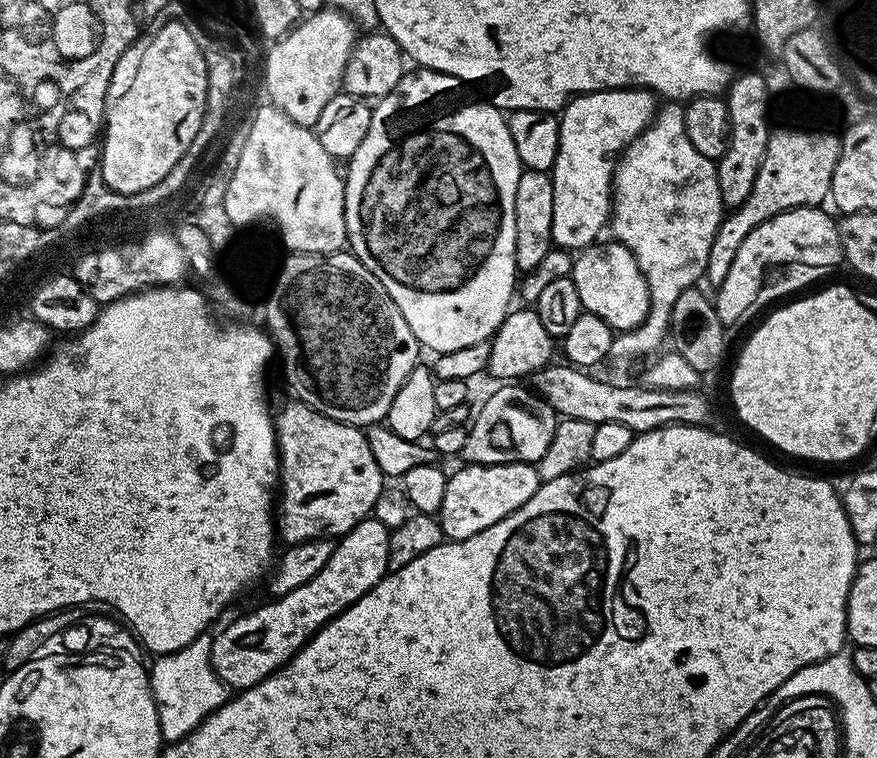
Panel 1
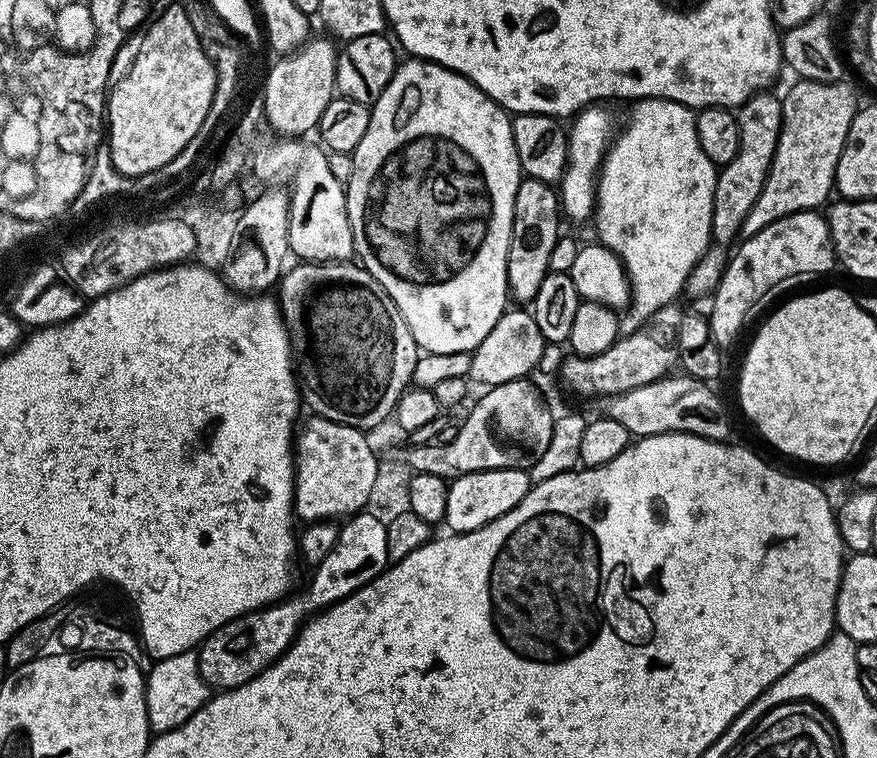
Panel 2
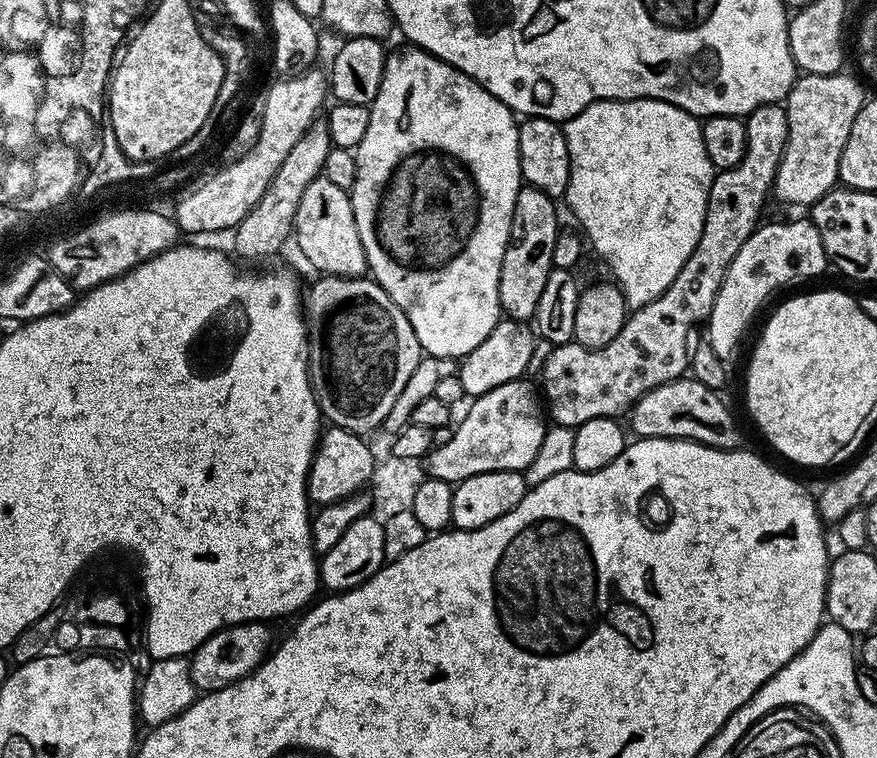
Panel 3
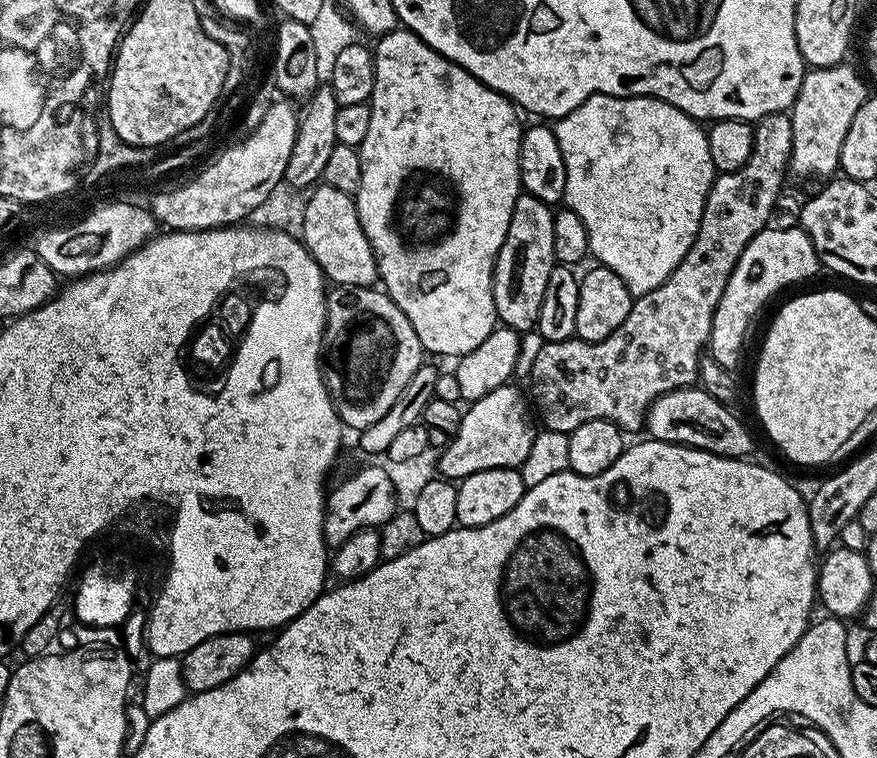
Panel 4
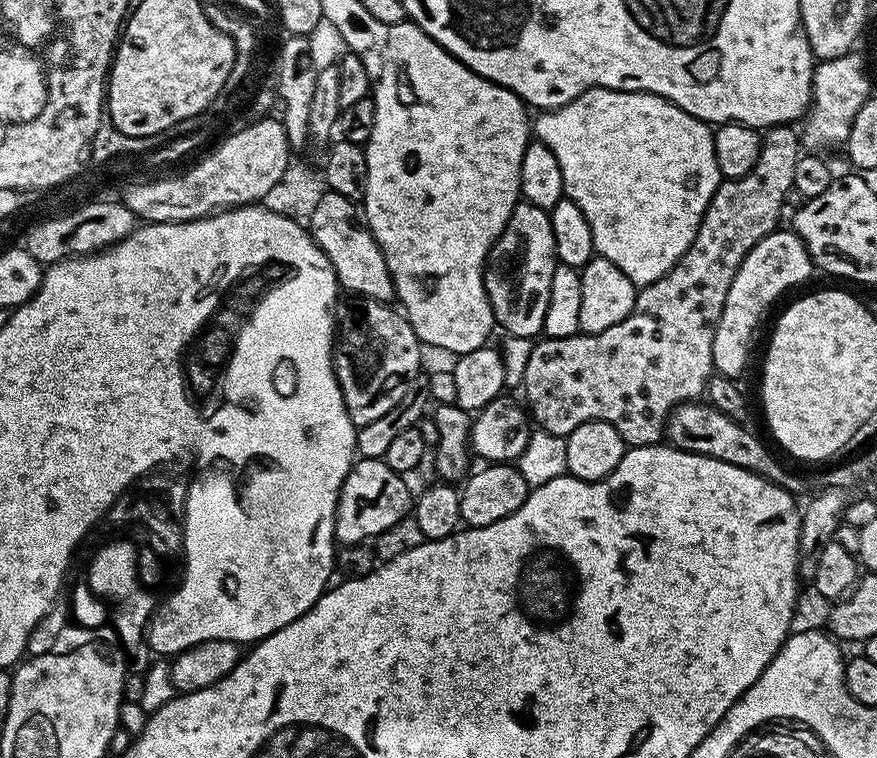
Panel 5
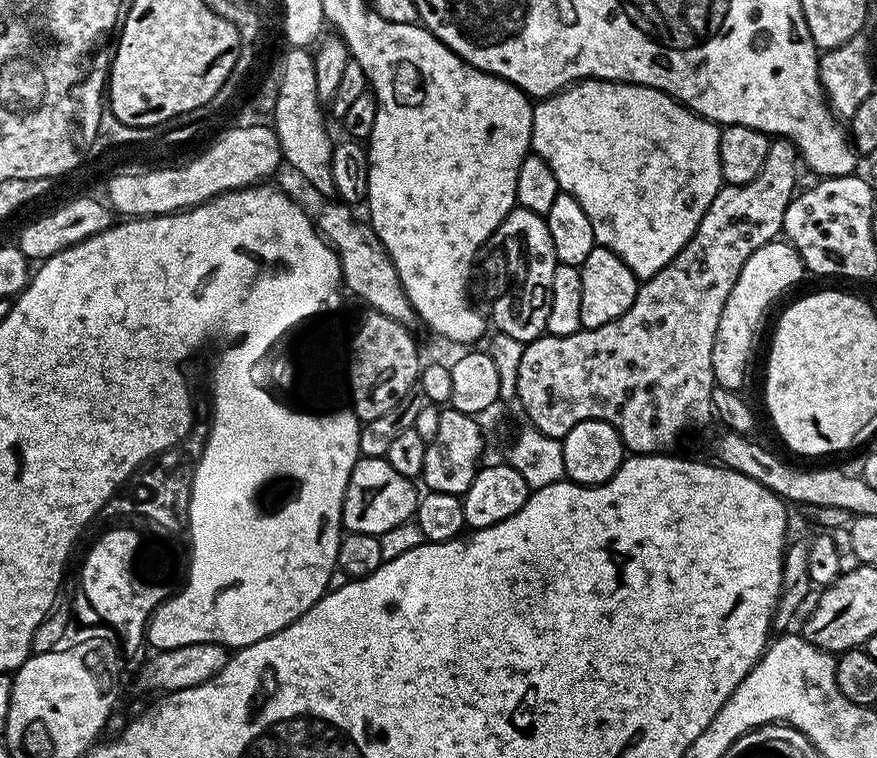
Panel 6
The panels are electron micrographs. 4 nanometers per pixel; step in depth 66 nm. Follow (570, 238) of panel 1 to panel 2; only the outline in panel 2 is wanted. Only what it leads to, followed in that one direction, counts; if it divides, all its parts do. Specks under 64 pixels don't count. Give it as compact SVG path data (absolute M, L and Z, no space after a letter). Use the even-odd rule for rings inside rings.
M589 106L582 109L571 121L572 128L570 124L567 129L568 165L558 185L560 206L567 219L569 216L572 220L584 220L593 215L596 206L596 178L604 162L604 154L614 139L612 116L604 108L607 107Z

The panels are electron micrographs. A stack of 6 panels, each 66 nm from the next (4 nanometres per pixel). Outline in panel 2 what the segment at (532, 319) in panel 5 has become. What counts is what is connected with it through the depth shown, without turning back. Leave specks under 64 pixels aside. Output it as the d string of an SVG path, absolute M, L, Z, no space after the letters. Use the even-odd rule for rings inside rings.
M521 179L518 194L514 194L514 222L506 262L508 290L513 301L531 302L538 294L538 286L542 286L548 277L550 253L554 251L554 242L558 242L562 234L560 220L562 221L562 209L557 189L546 182Z

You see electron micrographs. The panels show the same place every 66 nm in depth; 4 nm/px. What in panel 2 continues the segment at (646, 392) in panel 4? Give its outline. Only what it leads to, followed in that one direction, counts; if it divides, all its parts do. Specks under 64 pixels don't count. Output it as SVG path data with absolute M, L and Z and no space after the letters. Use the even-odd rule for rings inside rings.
M772 90L756 92L745 104L740 105L736 112L736 121L740 127L740 149L738 154L734 154L732 162L723 165L717 171L716 185L714 186L714 210L712 211L712 238L714 242L709 244L706 251L702 254L702 258L694 266L694 270L690 270L686 285L687 295L708 298L716 291L716 288L720 285L724 267L728 265L730 259L730 248L727 248L727 244L732 239L737 239L740 236L740 227L742 222L746 222L746 214L750 214L750 209L754 206L754 202L758 202L758 194L762 194L762 186L770 174L774 150L778 146L778 138L782 130L782 110L784 106L781 97L779 95L775 96L774 93L775 91ZM669 306L660 311L657 316L653 316L643 328L637 328L635 332L621 335L620 339L612 345L610 350L606 350L597 356L569 355L569 360L560 368L560 376L564 379L564 384L568 388L573 388L576 392L588 396L593 392L599 398L617 396L626 390L634 390L638 386L646 386L646 382L660 380L669 375L678 364L678 348L672 345L672 331L680 324L680 312L676 306Z

